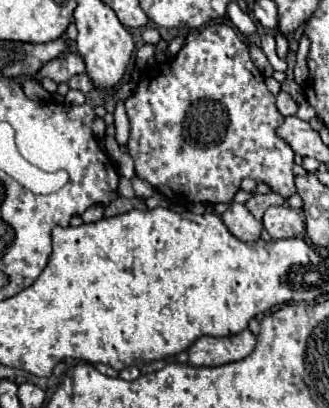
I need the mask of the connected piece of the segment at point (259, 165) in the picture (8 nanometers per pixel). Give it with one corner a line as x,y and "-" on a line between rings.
210,24
204,30
190,32
186,46
172,62
148,68
134,92
126,100
126,112
130,120
128,154
134,158
136,176
152,184
174,204
228,204
240,190
244,178
264,182
272,192
288,198
294,188
294,152
276,130
284,122
284,116
274,104
274,96
264,84
262,72
248,56
246,42
228,24

